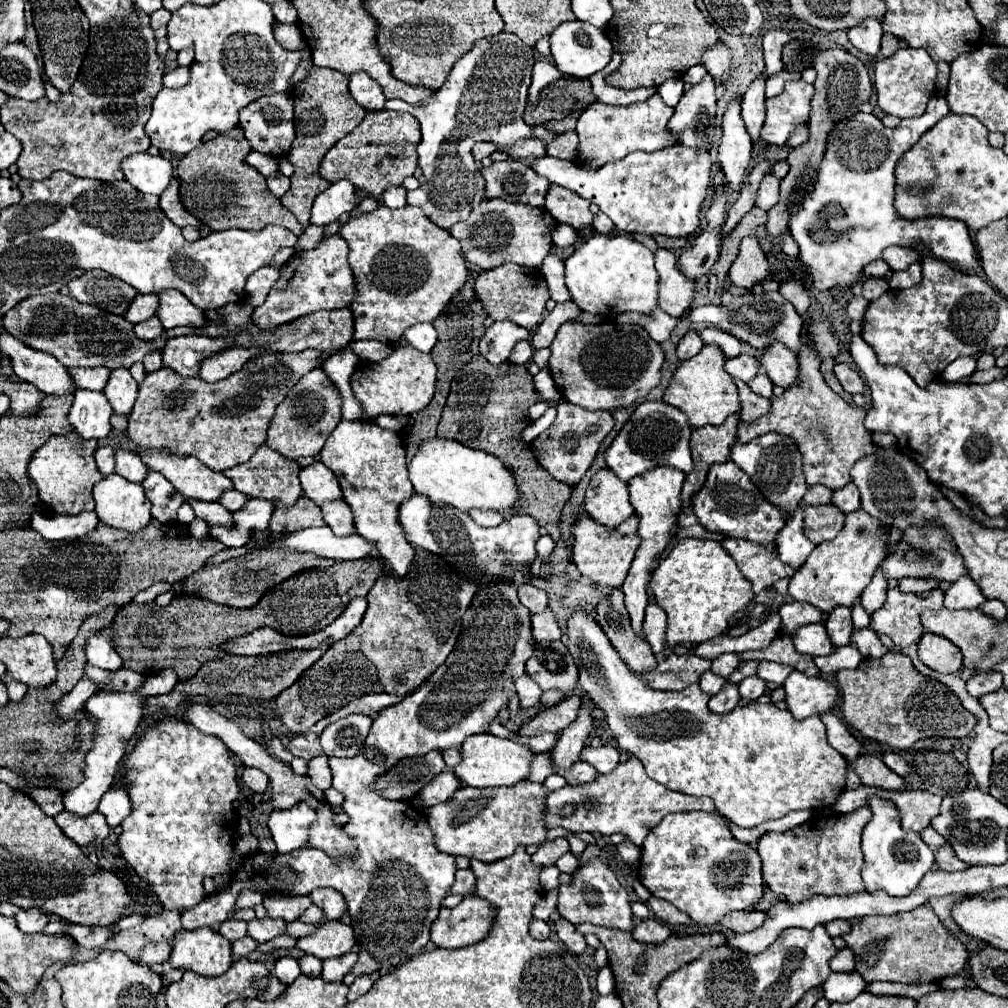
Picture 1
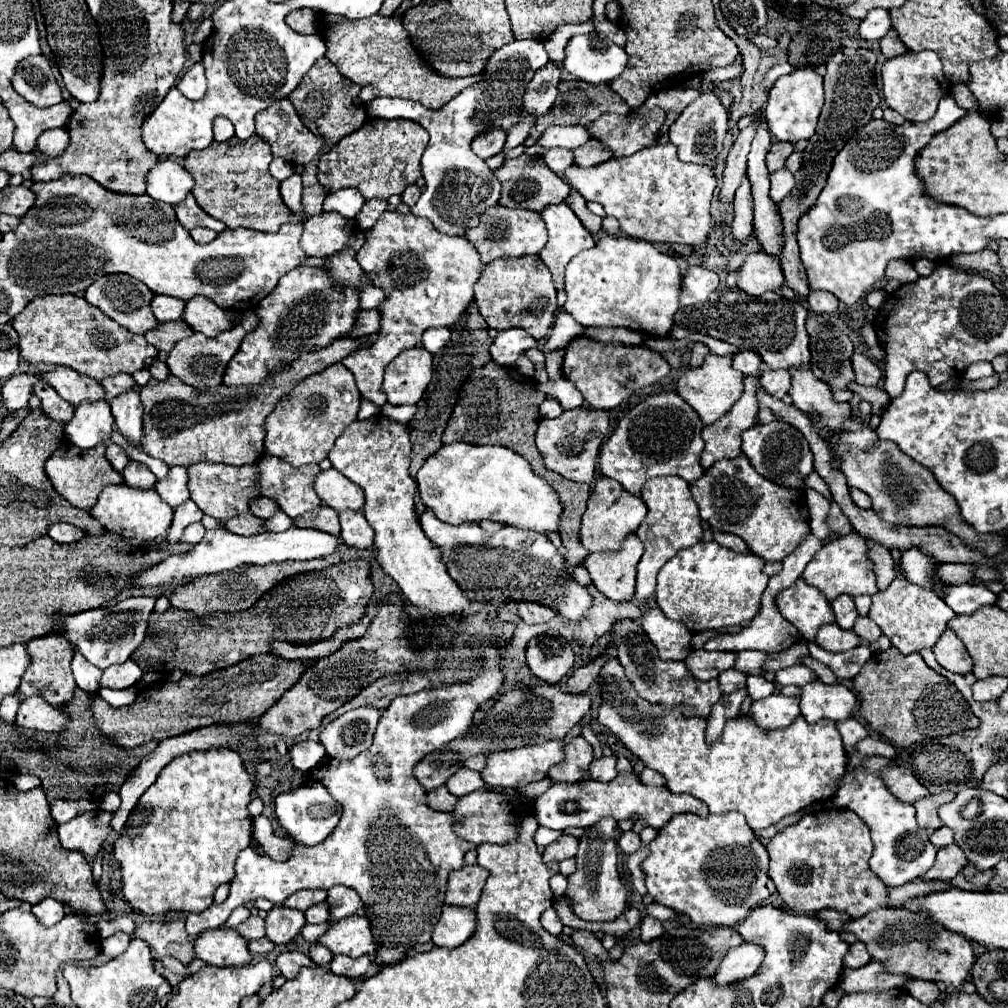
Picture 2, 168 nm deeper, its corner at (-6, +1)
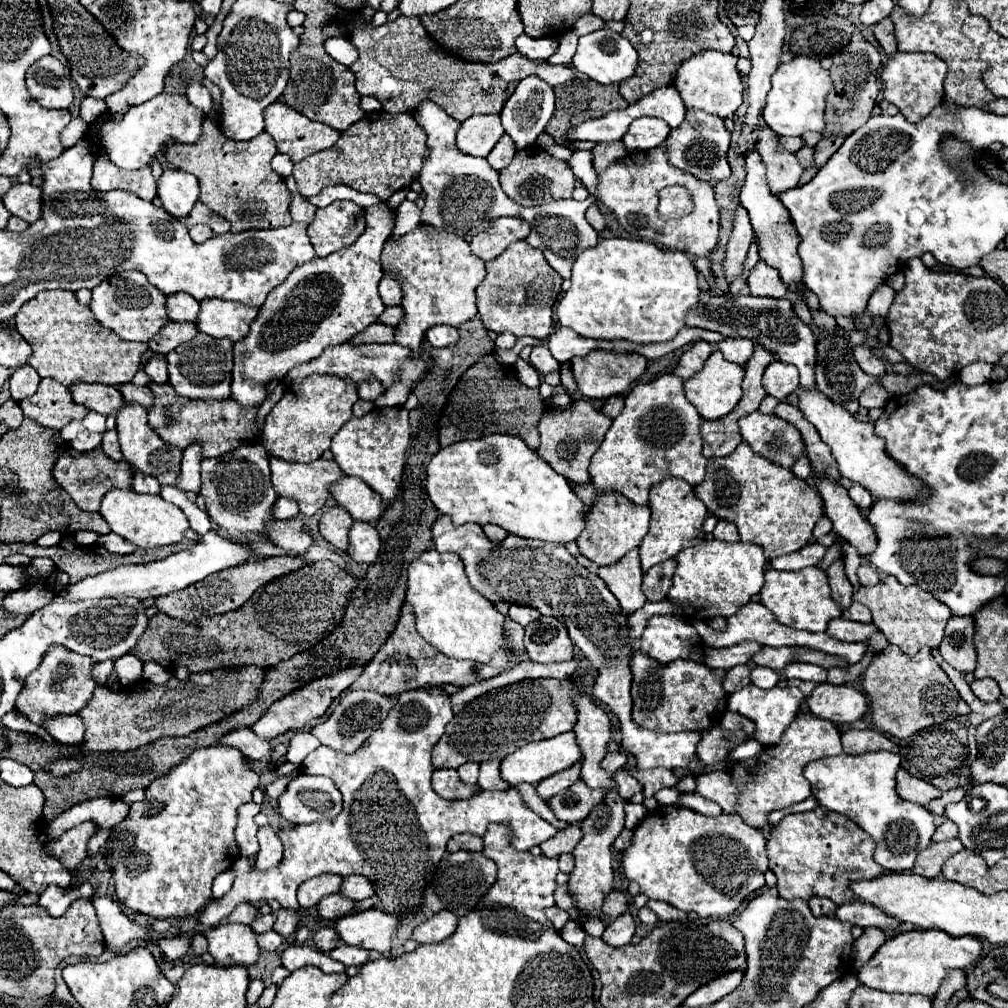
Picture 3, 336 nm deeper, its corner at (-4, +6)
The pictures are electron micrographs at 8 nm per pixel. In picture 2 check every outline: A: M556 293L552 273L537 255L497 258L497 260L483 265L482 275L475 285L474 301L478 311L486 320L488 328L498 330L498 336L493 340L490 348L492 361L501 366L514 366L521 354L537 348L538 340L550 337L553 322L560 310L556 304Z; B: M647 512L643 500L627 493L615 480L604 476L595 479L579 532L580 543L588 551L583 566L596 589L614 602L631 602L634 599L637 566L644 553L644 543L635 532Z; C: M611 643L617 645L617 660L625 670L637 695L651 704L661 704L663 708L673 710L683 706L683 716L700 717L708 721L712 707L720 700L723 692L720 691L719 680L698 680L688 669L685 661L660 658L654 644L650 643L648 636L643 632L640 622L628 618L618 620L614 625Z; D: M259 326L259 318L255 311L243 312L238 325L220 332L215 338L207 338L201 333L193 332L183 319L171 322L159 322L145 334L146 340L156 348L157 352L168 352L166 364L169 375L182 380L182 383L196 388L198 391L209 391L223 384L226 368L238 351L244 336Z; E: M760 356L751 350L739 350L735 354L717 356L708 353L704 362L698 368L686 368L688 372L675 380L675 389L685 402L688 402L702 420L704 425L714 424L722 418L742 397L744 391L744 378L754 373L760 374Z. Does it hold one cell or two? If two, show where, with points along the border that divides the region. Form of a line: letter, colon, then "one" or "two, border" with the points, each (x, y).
A: two, border (498, 331), (507, 330), (510, 327), (521, 327), (537, 341)
B: two, border (634, 535), (629, 535), (621, 547), (615, 551), (602, 551), (588, 555)
C: one
D: two, border (193, 332), (181, 339), (168, 353)
E: two, border (731, 355), (731, 365), (744, 377)

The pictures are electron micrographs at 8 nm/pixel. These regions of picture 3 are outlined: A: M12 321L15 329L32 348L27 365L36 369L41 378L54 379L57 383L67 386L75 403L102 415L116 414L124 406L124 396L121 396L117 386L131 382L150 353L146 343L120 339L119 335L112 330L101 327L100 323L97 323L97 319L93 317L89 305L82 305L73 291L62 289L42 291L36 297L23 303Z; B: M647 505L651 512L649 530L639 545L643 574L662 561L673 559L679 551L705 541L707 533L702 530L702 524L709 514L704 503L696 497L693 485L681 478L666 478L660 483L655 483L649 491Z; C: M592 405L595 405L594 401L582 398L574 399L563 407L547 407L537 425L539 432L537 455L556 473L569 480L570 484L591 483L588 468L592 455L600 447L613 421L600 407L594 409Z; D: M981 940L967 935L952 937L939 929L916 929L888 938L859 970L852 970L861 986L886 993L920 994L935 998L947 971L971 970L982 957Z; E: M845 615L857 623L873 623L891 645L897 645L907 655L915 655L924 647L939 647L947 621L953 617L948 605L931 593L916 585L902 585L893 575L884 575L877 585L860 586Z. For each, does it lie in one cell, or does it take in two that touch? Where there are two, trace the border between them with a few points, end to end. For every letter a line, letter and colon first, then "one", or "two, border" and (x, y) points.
A: two, border (67, 386), (77, 381), (85, 381), (88, 383), (102, 382), (105, 385), (116, 387)
B: one
C: one
D: one
E: two, border (853, 600), (861, 602), (868, 609), (872, 622)

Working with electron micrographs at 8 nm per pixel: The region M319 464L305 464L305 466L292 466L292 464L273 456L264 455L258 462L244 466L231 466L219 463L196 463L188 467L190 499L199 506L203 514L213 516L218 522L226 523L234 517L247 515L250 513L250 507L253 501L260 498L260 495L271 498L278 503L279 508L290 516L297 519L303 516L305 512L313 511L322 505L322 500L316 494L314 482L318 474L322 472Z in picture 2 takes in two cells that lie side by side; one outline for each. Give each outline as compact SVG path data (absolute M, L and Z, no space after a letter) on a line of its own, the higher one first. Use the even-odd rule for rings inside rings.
M267 455L262 456L255 463L259 468L261 495L276 501L279 508L290 518L297 519L305 512L313 511L322 505L322 500L314 488L315 479L323 471L318 466L319 464L305 464L305 466L296 467L282 459Z
M196 463L188 467L190 499L199 506L203 514L213 516L226 523L234 517L247 515L253 501L260 498L259 468L256 463L231 466L219 463Z

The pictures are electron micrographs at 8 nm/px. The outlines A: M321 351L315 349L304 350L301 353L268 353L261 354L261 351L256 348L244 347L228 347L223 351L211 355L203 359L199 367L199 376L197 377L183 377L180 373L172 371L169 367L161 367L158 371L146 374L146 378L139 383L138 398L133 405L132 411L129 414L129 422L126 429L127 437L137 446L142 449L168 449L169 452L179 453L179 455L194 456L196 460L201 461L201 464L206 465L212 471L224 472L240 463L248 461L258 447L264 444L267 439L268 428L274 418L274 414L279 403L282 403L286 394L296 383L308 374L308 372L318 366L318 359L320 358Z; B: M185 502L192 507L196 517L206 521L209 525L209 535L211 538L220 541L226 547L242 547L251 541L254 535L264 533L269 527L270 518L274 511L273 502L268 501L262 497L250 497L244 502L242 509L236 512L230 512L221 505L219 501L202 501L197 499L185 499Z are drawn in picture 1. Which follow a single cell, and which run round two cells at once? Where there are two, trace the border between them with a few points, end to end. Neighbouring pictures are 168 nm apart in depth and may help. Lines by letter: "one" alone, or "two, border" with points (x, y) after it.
A: two, border (261, 354), (253, 356), (237, 371), (215, 382), (208, 382), (199, 375)
B: two, border (231, 512), (229, 524), (211, 524), (209, 526)

